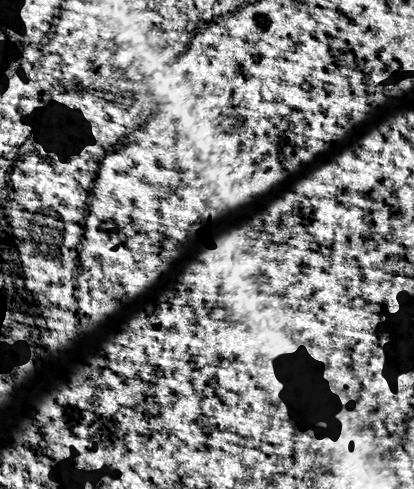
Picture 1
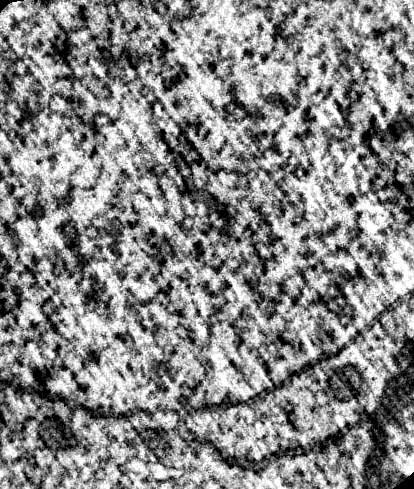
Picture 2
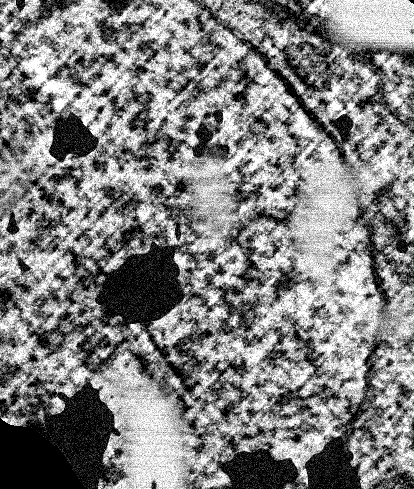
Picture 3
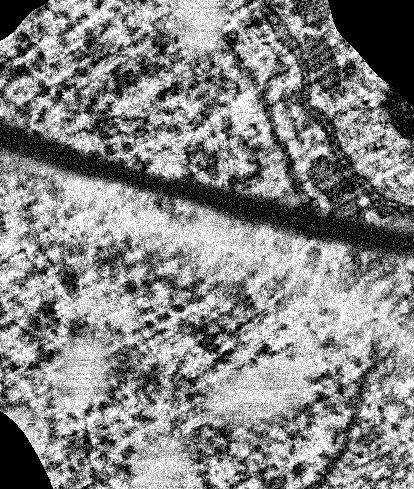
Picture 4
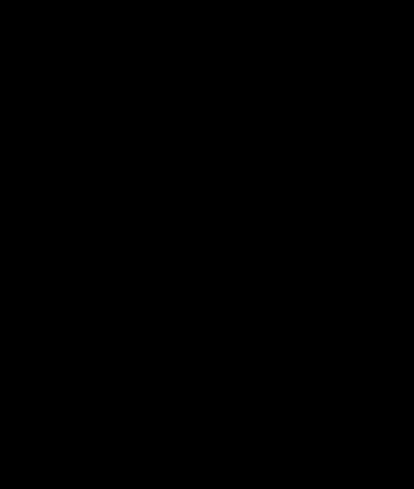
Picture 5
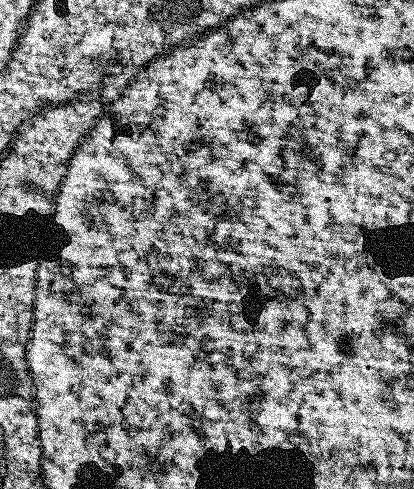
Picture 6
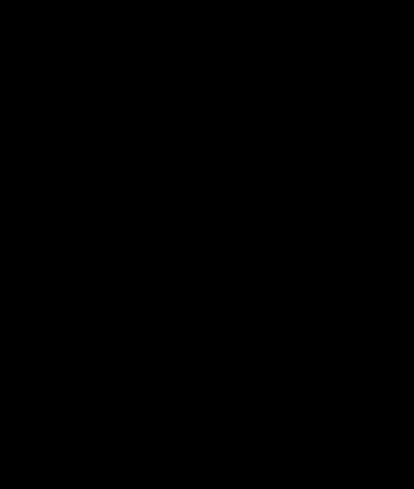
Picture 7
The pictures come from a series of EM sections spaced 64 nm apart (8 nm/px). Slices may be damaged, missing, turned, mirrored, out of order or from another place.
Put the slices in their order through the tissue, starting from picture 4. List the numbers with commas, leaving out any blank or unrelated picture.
4, 3, 1, 2, 6

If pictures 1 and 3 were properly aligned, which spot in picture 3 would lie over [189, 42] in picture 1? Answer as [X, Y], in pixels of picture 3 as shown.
[377, 286]

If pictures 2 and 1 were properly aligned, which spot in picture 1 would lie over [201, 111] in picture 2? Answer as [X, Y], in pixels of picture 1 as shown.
[300, 285]

